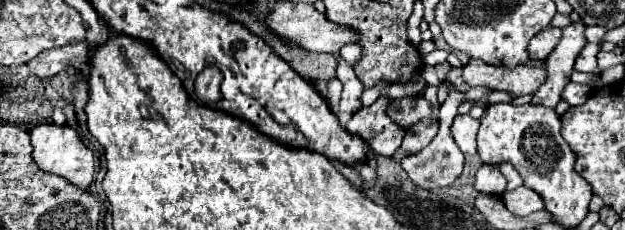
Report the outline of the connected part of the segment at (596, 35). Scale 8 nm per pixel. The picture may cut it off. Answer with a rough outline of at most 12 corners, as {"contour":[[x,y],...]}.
{"contour":[[602,24],[586,28],[586,40],[602,44],[608,28]]}

